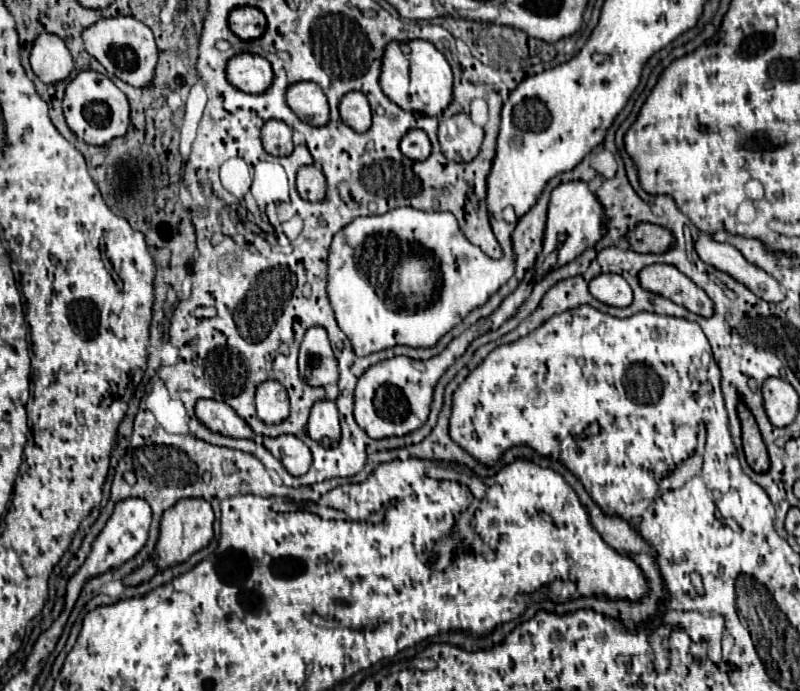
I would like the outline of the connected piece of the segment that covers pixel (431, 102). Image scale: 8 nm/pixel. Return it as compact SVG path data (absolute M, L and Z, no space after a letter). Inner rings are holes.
M424 39L400 43L392 41L386 45L382 55L380 87L388 99L392 99L404 111L422 115L438 115L452 101L452 69L446 57Z

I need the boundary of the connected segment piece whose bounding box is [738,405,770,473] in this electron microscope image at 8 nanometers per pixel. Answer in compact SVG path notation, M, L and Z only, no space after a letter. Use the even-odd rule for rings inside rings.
M740 405L738 411L740 411L740 421L742 421L742 441L744 441L746 461L756 473L766 473L770 469L770 459L766 453L766 445L760 437L760 431L758 431L750 411L744 405Z

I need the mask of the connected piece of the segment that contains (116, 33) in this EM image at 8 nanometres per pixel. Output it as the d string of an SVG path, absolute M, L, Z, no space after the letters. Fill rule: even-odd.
M102 17L90 27L82 31L84 49L90 57L94 57L110 75L116 75L118 79L134 85L134 87L146 87L152 81L152 73L158 61L158 49L152 37L152 31L136 21L134 17Z

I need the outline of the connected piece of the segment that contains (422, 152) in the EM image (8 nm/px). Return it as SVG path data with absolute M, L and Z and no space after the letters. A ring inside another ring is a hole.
M410 129L402 139L400 139L400 151L414 161L424 161L430 155L430 139L424 131L420 129Z

